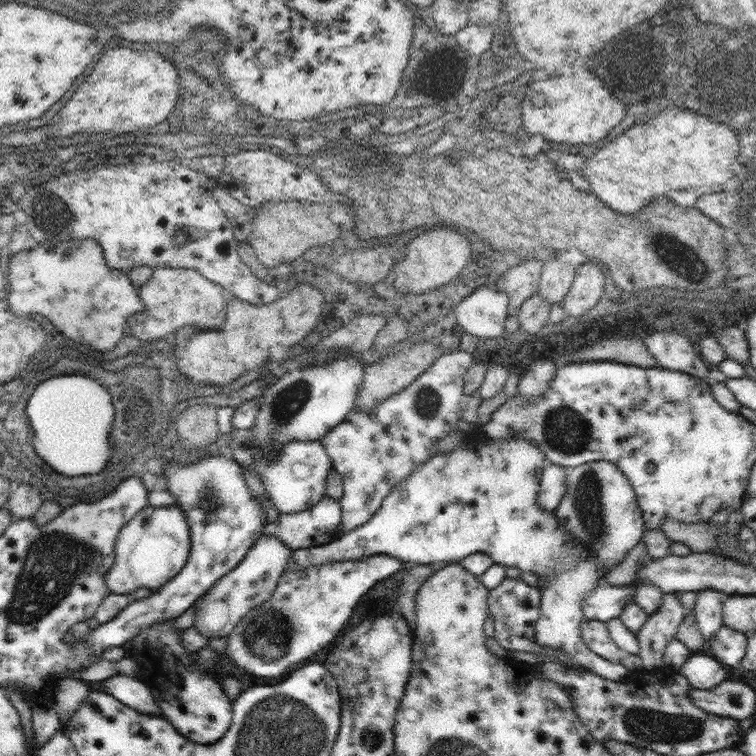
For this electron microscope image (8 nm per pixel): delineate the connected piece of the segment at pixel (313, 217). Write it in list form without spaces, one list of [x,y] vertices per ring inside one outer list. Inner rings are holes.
[[[275,202],[265,204],[257,210],[255,226],[251,232],[249,244],[253,246],[259,262],[267,268],[277,268],[281,264],[291,264],[297,258],[305,258],[311,248],[331,246],[339,242],[343,236],[339,232],[339,224],[329,218],[329,204],[311,204],[311,202]]]

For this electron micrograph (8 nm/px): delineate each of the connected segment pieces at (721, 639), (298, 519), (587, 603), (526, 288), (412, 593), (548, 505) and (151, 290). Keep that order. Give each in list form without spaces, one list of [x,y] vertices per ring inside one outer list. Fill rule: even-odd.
[[[721,626],[711,642],[711,656],[723,666],[739,666],[747,652],[747,634],[731,626]]]
[[[323,496],[313,508],[305,512],[293,512],[293,514],[279,514],[277,522],[265,522],[259,538],[275,538],[281,542],[287,550],[297,550],[297,548],[313,548],[313,546],[323,546],[329,544],[331,540],[339,538],[341,534],[341,502],[333,500],[331,496]]]
[[[599,584],[593,588],[593,592],[583,600],[583,614],[587,620],[599,620],[599,622],[611,622],[617,620],[623,612],[623,606],[635,598],[635,586],[619,588],[609,584]]]
[[[527,260],[521,262],[519,266],[509,268],[501,278],[495,280],[495,290],[509,298],[509,306],[507,306],[509,316],[517,316],[521,304],[525,304],[531,296],[537,294],[541,270],[543,270],[543,262]]]
[[[419,564],[419,566],[411,568],[411,570],[405,574],[403,582],[401,582],[401,588],[399,588],[399,604],[397,604],[397,606],[401,608],[401,614],[403,614],[409,630],[411,630],[411,634],[415,632],[415,626],[417,626],[417,624],[415,624],[415,618],[417,618],[417,614],[415,614],[415,596],[417,596],[417,592],[419,592],[421,584],[423,584],[431,574],[435,574],[435,572],[437,572],[437,568],[431,568],[429,564]]]
[[[545,464],[543,474],[539,478],[539,492],[537,492],[537,508],[543,512],[555,512],[563,492],[565,492],[565,478],[571,470],[557,466],[557,464]]]
[[[153,268],[153,276],[139,288],[137,294],[145,308],[127,320],[127,332],[143,344],[157,344],[167,340],[167,336],[173,336],[185,326],[197,330],[221,330],[227,318],[229,296],[219,284],[209,282],[197,270]]]

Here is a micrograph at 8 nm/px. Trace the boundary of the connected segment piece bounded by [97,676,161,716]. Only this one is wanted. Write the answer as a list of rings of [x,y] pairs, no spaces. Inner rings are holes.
[[[111,676],[103,680],[97,686],[105,686],[105,694],[111,694],[117,698],[121,704],[127,704],[133,708],[137,714],[145,716],[161,716],[159,704],[155,702],[153,692],[139,682],[137,678],[127,678],[127,676]]]

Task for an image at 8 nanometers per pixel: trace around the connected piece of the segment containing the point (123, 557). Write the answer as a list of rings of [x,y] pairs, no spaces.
[[[147,506],[137,512],[117,536],[115,566],[107,572],[107,590],[111,594],[131,596],[137,588],[159,590],[187,564],[191,550],[191,534],[187,516],[179,508]]]

